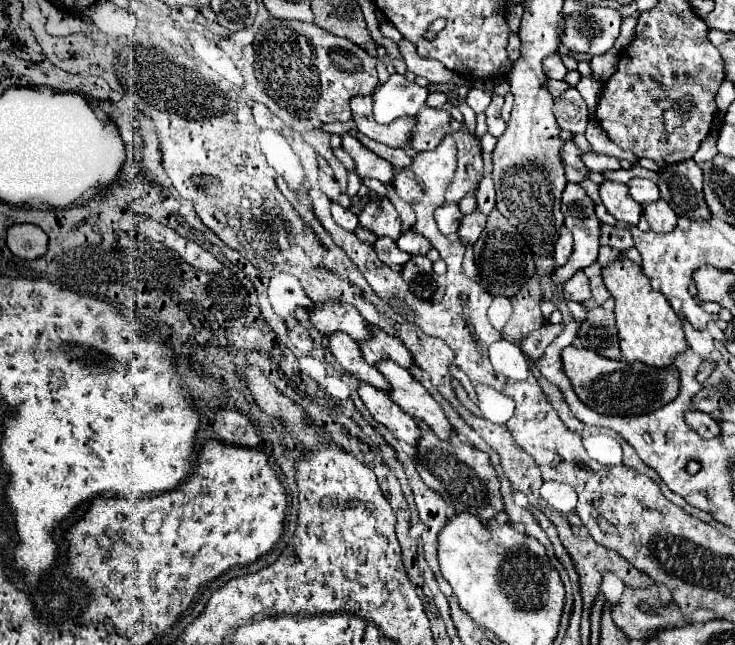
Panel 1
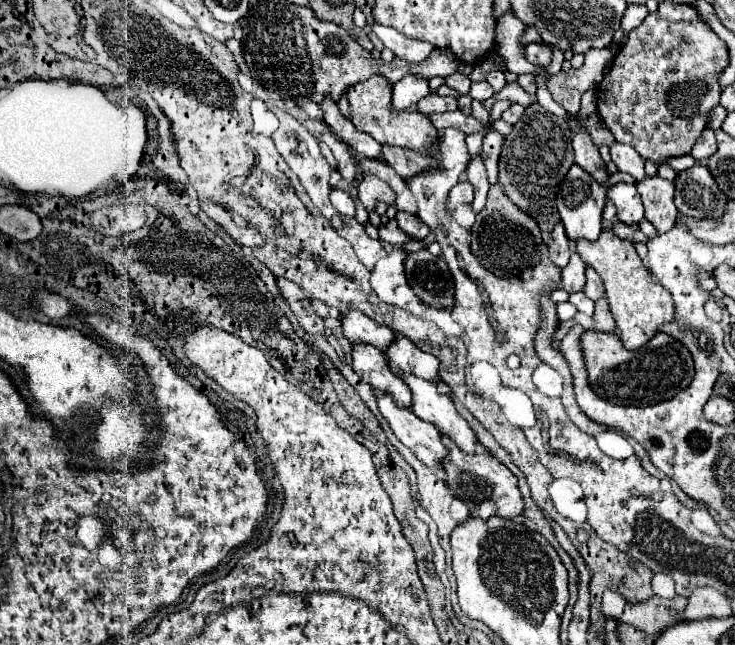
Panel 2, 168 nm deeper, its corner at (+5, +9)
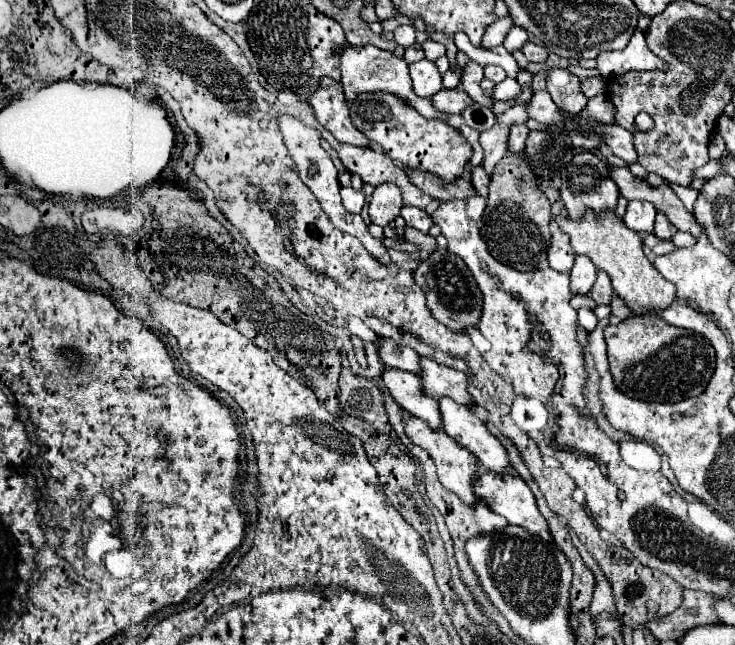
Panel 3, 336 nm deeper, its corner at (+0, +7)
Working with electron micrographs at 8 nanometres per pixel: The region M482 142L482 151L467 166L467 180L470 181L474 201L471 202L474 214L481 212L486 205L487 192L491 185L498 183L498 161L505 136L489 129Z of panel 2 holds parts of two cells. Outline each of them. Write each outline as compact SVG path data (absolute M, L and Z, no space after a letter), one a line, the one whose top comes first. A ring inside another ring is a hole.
M489 129L485 134L482 142L482 151L478 155L483 159L483 164L486 167L488 183L490 185L498 183L498 161L499 154L503 146L505 136Z
M476 155L469 161L466 173L467 180L470 181L474 193L474 201L471 202L472 210L474 210L474 214L478 215L486 205L487 192L491 188L481 156Z

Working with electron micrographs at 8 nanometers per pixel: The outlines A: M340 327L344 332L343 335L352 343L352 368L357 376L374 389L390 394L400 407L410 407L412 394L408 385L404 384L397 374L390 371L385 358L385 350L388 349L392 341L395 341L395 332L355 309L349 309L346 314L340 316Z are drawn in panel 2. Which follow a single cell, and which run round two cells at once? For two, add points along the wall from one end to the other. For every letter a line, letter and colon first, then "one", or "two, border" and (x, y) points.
A: two, border (350, 342), (358, 341), (371, 344), (383, 352)

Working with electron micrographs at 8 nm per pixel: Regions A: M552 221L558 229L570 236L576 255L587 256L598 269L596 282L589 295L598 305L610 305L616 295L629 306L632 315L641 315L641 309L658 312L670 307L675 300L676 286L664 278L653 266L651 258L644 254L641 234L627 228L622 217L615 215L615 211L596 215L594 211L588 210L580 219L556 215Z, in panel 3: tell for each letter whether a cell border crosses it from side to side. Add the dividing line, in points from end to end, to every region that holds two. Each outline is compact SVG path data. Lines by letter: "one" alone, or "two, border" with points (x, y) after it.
A: two, border (598, 269), (600, 268), (608, 275), (614, 294)

